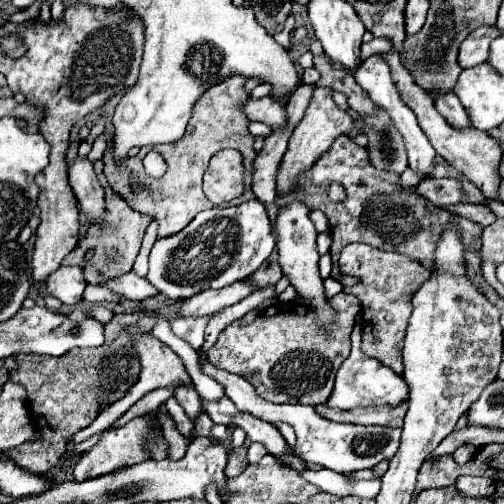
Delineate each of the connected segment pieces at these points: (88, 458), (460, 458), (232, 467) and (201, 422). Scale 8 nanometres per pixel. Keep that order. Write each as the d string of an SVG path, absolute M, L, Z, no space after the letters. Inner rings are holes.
M153 410L147 416L139 416L133 422L129 422L127 426L119 428L119 430L109 430L107 434L103 434L101 442L97 442L89 452L81 455L81 459L73 465L73 476L75 482L83 482L89 478L97 478L101 474L109 474L115 472L123 466L131 466L131 464L139 464L143 460L149 460L147 450L143 450L143 436L147 436L151 432L151 426L157 422L157 410Z
M463 444L463 446L459 446L459 448L453 452L453 458L455 458L459 464L465 464L465 462L469 462L469 460L475 456L475 452L477 452L475 446Z
M239 446L231 452L229 460L227 460L227 466L225 466L225 474L229 478L235 478L239 476L243 470L247 468L247 448L245 446Z
M202 411L194 422L194 430L196 435L204 435L211 438L211 428L214 423L205 411Z

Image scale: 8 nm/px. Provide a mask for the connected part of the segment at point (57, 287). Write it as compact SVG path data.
M61 266L47 278L47 292L55 298L59 298L63 304L77 304L81 300L81 294L87 286L83 278L83 268L79 266Z

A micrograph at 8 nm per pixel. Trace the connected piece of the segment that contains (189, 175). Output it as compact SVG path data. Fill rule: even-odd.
M235 74L235 76L225 78L221 84L211 86L211 90L207 90L207 94L203 94L203 98L199 98L199 102L195 104L187 132L181 140L171 142L171 144L157 144L157 146L141 148L141 152L137 156L123 162L123 168L115 166L115 162L111 162L111 150L105 152L103 162L105 162L105 176L109 180L109 186L117 194L121 194L125 200L127 200L127 196L131 196L127 202L135 210L153 214L159 220L159 236L171 236L171 234L183 230L195 218L195 214L199 214L205 208L211 208L211 202L207 200L207 196L201 190L201 180L203 180L203 172L207 170L211 156L217 154L219 150L235 148L243 154L247 188L245 188L245 194L237 200L237 204L241 204L245 200L255 200L251 182L253 182L253 162L257 158L257 152L253 148L255 138L249 132L251 122L249 122L247 114L243 112L245 102L251 98L251 94L245 90L245 80L247 80L245 76ZM149 150L157 150L167 162L167 172L161 178L145 178L145 168L143 168L141 160ZM127 180L129 182L133 180L139 188L145 188L147 192L127 188Z

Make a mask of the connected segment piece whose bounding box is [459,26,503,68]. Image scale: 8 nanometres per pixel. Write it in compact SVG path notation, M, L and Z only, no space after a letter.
M481 26L473 30L459 48L459 64L463 68L471 68L475 64L483 64L489 58L489 44L493 38L501 36L503 30L497 26Z

